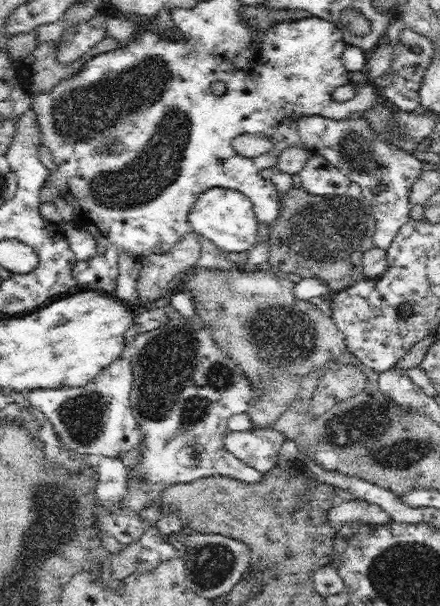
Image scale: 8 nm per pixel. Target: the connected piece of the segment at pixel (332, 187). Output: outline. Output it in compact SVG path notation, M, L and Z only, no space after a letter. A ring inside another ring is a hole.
M313 153L299 171L302 187L314 195L345 195L351 181L325 157Z

